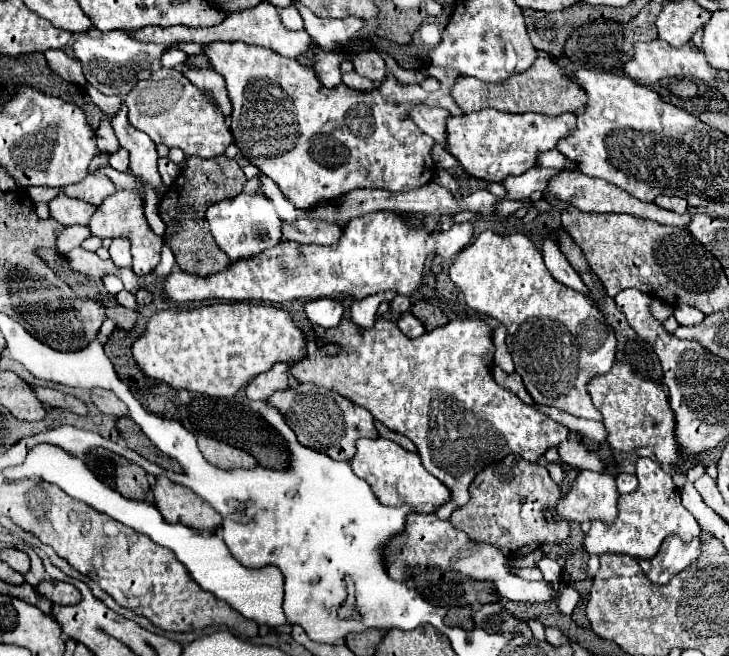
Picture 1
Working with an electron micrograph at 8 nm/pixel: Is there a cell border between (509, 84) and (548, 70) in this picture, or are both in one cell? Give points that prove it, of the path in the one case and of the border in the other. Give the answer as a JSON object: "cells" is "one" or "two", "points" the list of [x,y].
{"cells":"one","points":[[534,74]]}

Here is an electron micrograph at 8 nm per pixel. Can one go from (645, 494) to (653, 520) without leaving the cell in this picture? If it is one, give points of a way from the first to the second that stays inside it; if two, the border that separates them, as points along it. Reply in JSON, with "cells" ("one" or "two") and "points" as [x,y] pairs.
{"cells":"one","points":[[652,520]]}

